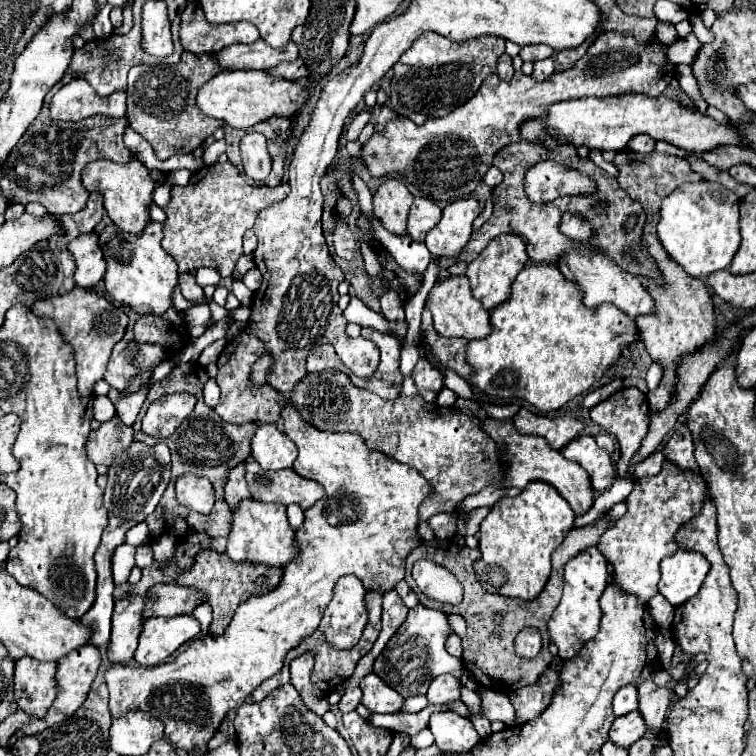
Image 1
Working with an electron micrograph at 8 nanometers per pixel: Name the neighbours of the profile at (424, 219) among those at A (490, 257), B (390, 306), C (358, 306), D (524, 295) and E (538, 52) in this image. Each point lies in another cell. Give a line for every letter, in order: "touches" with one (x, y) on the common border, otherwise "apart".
A: apart
B: apart
C: apart
D: apart
E: apart

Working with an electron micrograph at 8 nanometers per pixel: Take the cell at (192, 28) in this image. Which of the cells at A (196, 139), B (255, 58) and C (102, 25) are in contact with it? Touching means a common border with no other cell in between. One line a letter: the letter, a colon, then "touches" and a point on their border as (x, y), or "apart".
A: touches (195, 53)
B: touches (235, 43)
C: apart

